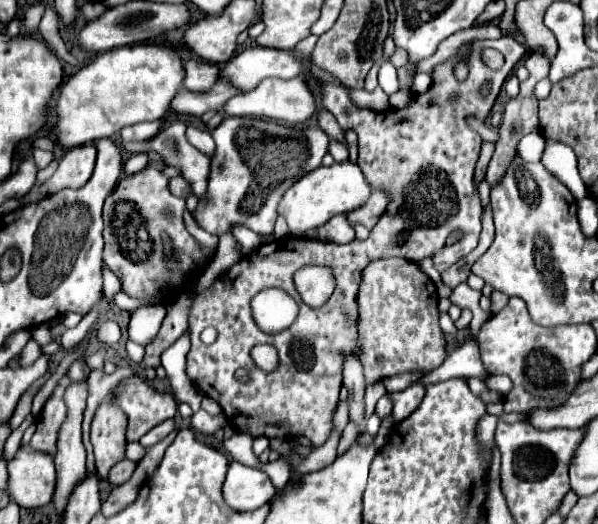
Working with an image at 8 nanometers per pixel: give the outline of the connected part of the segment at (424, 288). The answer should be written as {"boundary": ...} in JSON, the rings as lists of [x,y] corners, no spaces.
{"boundary":[[[390,257],[390,259],[376,259],[370,261],[362,273],[362,281],[358,287],[358,339],[356,351],[358,359],[364,367],[364,383],[366,387],[388,379],[398,373],[430,373],[432,369],[440,367],[446,359],[444,349],[444,335],[438,325],[438,295],[436,285],[420,271],[420,267],[408,259]]]}

